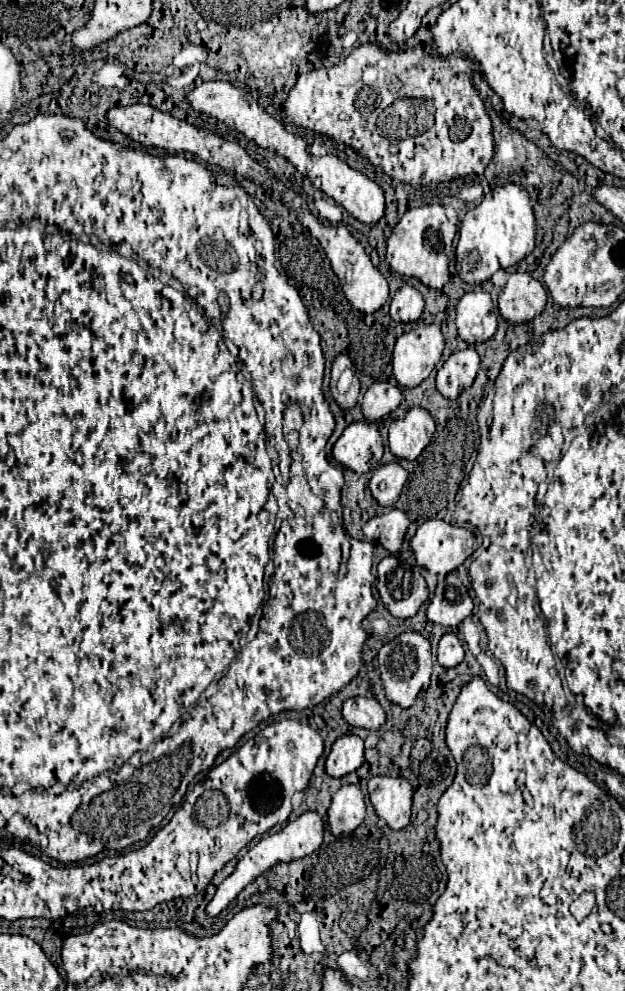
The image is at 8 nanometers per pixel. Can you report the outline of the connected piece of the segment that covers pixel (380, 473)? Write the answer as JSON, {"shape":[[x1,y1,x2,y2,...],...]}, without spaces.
{"shape":[[400,462,384,464,370,478,372,496,382,506,394,506,406,480,408,480,408,472]]}

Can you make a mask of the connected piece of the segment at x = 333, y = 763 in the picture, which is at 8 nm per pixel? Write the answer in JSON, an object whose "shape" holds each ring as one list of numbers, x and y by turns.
{"shape":[[354,734,340,736,326,760,326,772,334,778,342,778,358,770,364,762,364,740]]}

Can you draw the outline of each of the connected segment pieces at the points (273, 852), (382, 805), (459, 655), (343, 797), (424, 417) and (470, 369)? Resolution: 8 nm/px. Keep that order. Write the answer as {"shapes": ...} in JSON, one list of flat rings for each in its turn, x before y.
{"shapes":[[[304,812,300,818,296,818,294,822,288,822,280,832,276,834,268,834,264,836,258,844,254,844,238,862,236,870,218,886,212,902,206,906,206,912,210,916,216,916,220,914,220,910,224,910,240,892,246,884,250,884,256,876,260,876,262,872,270,870,274,864,278,862,290,862,290,860,298,860,298,858,304,858,308,854,312,854,320,844,322,844,322,838,324,838,324,820,320,818,318,812]],[[372,776,368,780,368,792,376,814,392,830,402,830,410,824,414,790,406,778]],[[454,632,444,634,438,644,438,662,444,668,452,668,452,666,460,664,462,660,464,660,464,646,458,640,458,636]],[[346,784,334,796,328,808,328,824,332,834,348,834,366,818,366,804,360,786]],[[410,408,408,414,390,424,388,446,396,458,414,460,434,436,434,418,424,408]],[[474,348,454,352,438,370,436,386,442,396,456,400,460,392,472,386,480,368,480,356]]]}

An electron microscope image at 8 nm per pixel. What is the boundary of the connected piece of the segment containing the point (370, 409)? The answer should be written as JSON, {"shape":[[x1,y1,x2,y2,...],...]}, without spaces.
{"shape":[[374,382,364,394,362,414,368,422,378,422,386,418,390,412,394,412,400,402,402,402,402,392,398,386,390,382]]}

